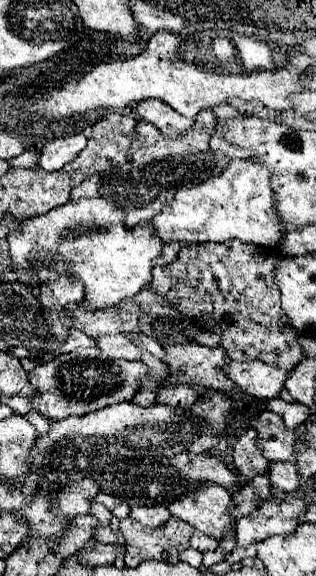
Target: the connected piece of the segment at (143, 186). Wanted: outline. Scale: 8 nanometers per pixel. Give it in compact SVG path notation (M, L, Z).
M203 109L197 115L189 133L177 139L169 139L161 135L153 125L137 121L127 163L117 169L99 173L99 181L101 181L99 197L113 201L115 207L125 213L127 227L135 227L143 221L151 221L153 215L159 213L173 199L177 187L201 183L213 175L219 175L227 167L229 159L209 149L213 127L215 127L215 117L211 109Z

